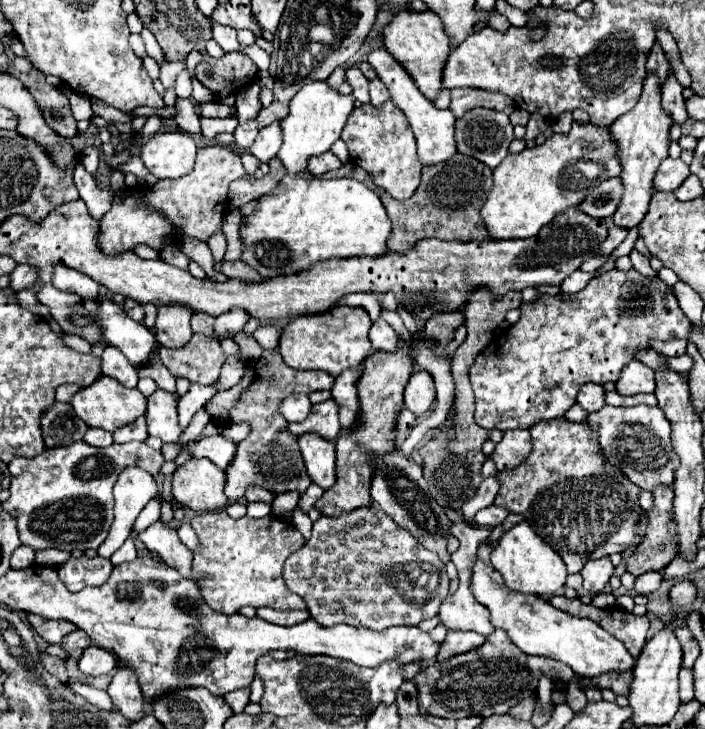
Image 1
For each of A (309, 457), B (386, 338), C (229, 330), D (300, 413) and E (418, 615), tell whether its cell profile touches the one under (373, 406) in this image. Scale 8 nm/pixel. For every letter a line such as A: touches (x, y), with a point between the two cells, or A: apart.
A: touches (335, 466)
B: touches (388, 352)
C: apart
D: apart
E: touches (347, 511)

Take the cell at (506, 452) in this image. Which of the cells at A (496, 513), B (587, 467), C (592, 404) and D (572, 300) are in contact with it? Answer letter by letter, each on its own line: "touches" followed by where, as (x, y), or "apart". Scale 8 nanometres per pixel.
A: apart
B: touches (525, 458)
C: apart
D: touches (516, 428)

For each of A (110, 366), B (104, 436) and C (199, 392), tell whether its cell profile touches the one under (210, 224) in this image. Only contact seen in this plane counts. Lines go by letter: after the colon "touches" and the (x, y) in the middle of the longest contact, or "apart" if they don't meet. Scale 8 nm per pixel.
A: apart
B: apart
C: apart

